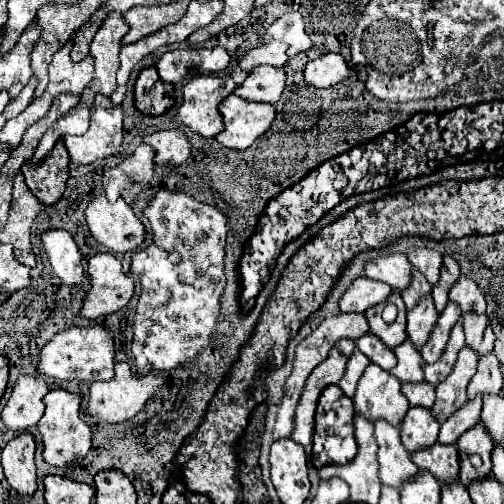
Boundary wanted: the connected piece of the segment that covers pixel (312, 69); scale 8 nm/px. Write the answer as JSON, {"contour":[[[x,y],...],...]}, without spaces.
{"contour":[[[334,53],[322,55],[322,57],[310,61],[304,67],[304,79],[310,85],[320,87],[320,89],[334,87],[334,85],[342,83],[346,77],[350,77],[354,73],[356,73],[356,69],[348,67],[344,57],[342,55],[334,55]]]}

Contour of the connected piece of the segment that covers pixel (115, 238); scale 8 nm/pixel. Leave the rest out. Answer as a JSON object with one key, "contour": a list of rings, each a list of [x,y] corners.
{"contour":[[[104,193],[94,197],[86,209],[86,223],[92,237],[114,253],[134,251],[146,239],[144,225],[122,197],[116,203],[108,203]]]}

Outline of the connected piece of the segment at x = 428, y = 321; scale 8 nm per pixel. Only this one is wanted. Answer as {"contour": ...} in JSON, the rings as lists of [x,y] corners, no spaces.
{"contour":[[[422,297],[416,303],[416,307],[408,311],[406,333],[408,333],[408,339],[416,345],[416,349],[420,349],[420,345],[424,345],[424,341],[428,339],[428,333],[436,323],[436,317],[438,317],[438,311],[434,307],[432,297]]]}

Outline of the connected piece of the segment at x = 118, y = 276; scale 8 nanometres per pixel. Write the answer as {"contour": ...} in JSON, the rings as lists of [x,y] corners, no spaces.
{"contour":[[[112,253],[94,255],[88,261],[90,293],[80,311],[86,319],[98,319],[126,307],[134,295],[134,281],[124,273],[122,263]]]}

